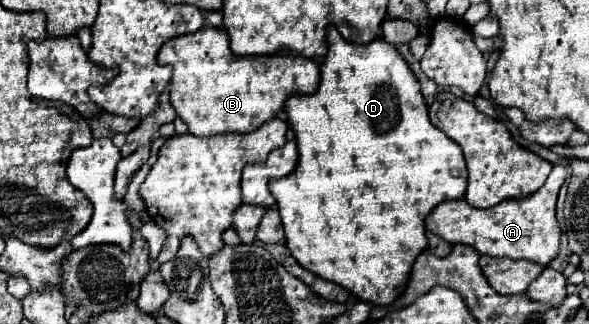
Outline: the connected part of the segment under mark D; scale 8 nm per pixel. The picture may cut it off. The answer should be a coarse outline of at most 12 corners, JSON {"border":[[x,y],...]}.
{"border":[[328,26],[268,184],[302,268],[390,304],[464,196],[380,36]]}

